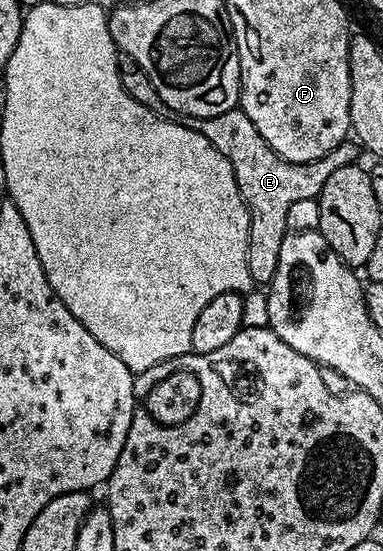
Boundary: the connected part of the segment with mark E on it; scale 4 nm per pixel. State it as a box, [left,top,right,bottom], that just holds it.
[178,109,357,285]

